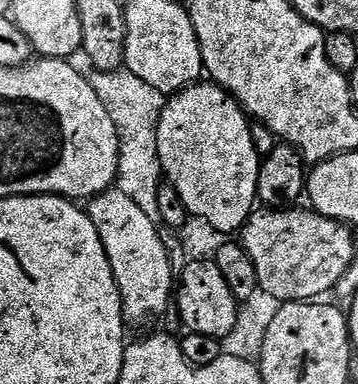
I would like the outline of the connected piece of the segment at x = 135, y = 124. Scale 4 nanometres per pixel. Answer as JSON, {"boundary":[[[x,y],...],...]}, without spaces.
{"boundary":[[[99,68],[93,70],[87,76],[89,83],[107,108],[120,138],[120,166],[117,169],[116,185],[128,194],[149,218],[158,221],[159,188],[165,180],[158,154],[158,122],[162,118],[166,95],[129,71],[103,71]]]}

